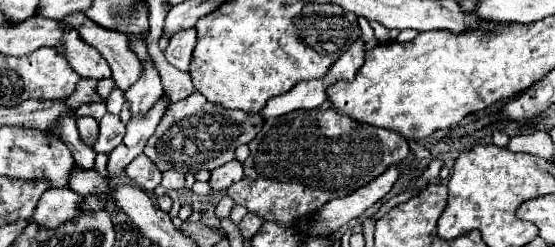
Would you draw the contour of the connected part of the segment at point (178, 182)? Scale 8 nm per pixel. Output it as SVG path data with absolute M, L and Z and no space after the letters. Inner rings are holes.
M168 170L168 172L162 172L162 182L160 182L164 188L172 188L172 190L180 190L184 186L184 174L176 172L176 170Z

